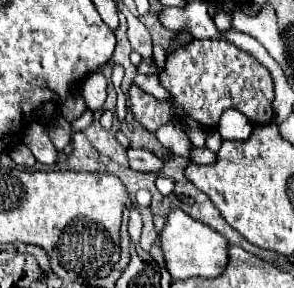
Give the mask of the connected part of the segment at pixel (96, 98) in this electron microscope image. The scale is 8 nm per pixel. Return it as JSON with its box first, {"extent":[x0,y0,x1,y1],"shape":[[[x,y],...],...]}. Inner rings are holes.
{"extent":[82,71,106,111],"shape":[[[102,71],[92,73],[82,85],[82,97],[90,111],[100,111],[106,101],[106,79]]]}

